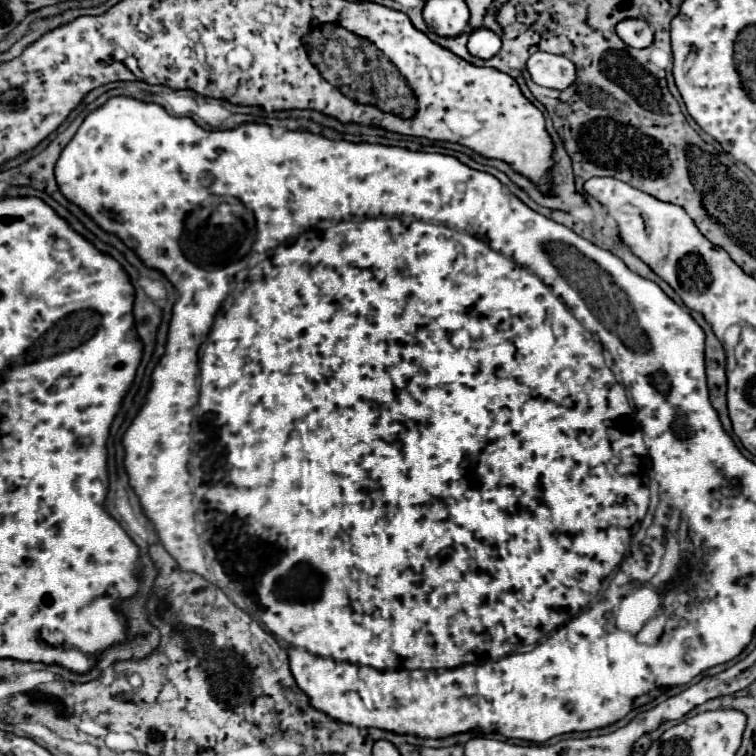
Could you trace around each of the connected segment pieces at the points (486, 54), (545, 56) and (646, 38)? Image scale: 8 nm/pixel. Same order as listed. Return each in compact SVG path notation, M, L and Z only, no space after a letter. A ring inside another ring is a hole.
M485 28L471 30L467 50L477 58L489 60L501 50L501 38L493 30L485 30Z
M535 52L527 60L527 70L535 84L545 88L563 90L575 82L575 66L565 56L549 54L549 52Z
M623 20L617 24L617 34L633 48L645 48L653 42L653 30L645 20Z

